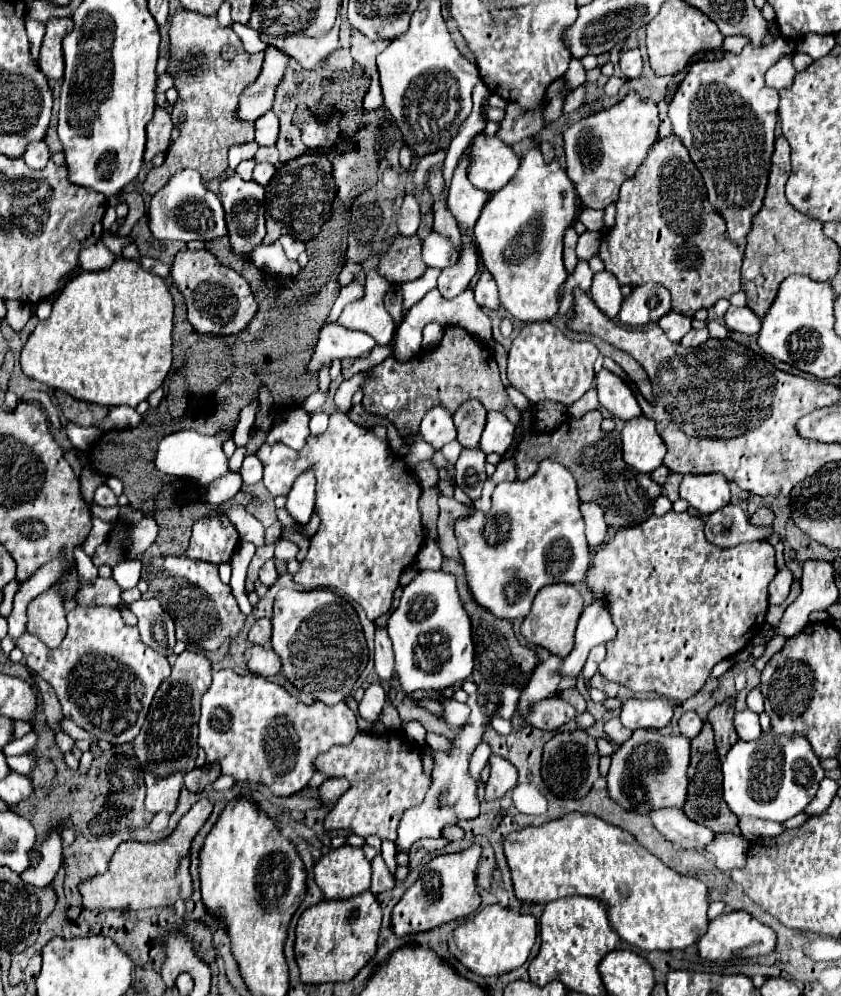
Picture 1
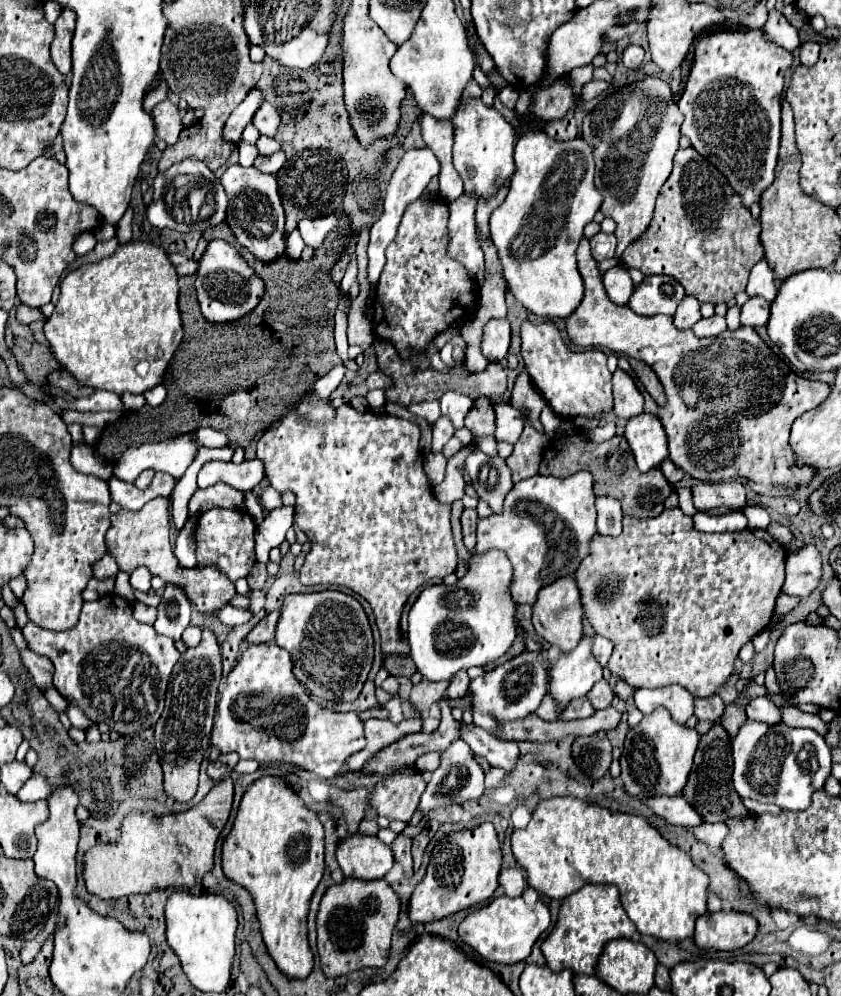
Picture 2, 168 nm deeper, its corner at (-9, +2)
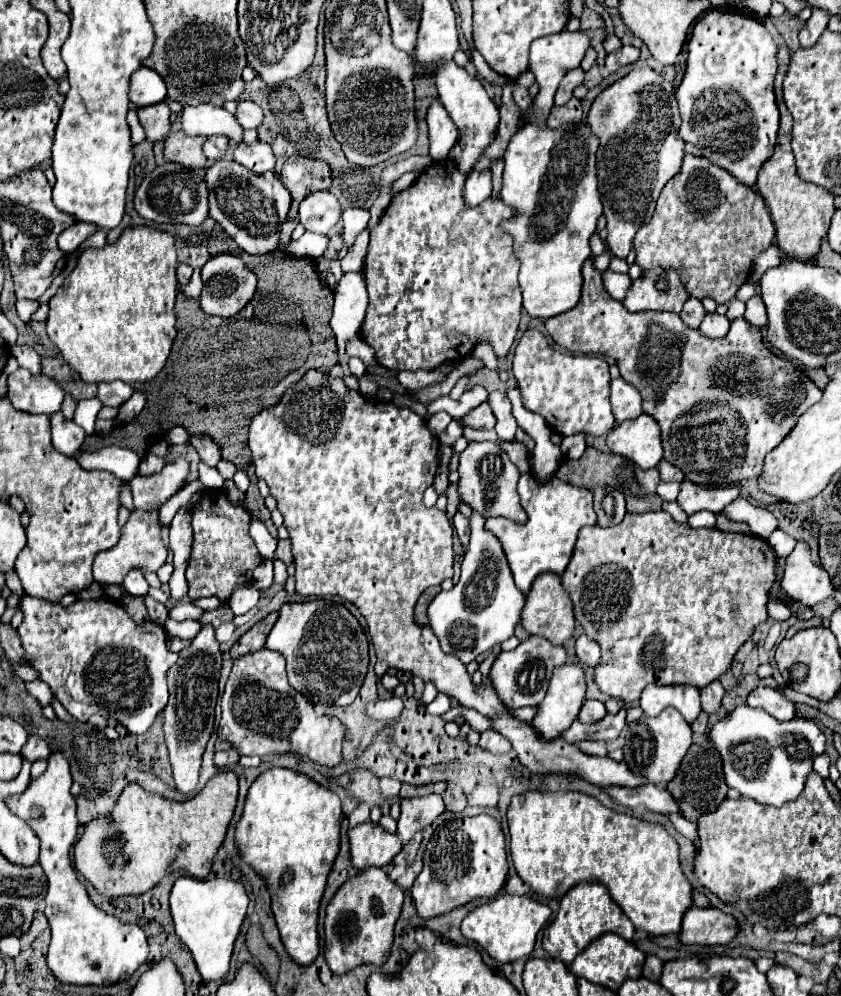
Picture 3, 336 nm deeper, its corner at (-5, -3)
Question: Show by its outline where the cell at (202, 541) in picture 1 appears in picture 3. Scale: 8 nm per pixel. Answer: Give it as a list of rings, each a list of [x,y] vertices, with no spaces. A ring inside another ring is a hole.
[[[206,490],[202,498],[192,506],[192,554],[186,570],[190,584],[190,600],[202,596],[216,596],[220,602],[228,602],[232,590],[240,584],[252,582],[252,572],[262,562],[262,556],[250,538],[250,514],[242,506],[234,506],[228,500],[226,490]]]

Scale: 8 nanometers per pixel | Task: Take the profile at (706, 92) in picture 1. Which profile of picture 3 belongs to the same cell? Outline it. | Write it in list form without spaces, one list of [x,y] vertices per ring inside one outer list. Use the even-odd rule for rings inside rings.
[[[710,10],[692,28],[688,68],[676,90],[682,126],[680,138],[698,146],[704,158],[728,170],[746,186],[756,184],[760,166],[772,156],[780,128],[774,96],[776,52],[770,32],[752,16]]]

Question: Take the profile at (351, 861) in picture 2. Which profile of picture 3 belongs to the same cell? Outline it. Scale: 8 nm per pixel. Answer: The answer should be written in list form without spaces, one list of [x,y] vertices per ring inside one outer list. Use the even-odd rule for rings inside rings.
[[[362,822],[350,828],[350,854],[352,864],[358,870],[366,868],[382,868],[394,860],[394,856],[402,850],[402,842],[398,834],[386,832],[376,822]]]

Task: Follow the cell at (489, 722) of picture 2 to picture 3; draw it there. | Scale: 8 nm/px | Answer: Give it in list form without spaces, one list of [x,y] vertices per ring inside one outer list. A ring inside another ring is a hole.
[[[440,692],[440,694],[434,698],[434,702],[430,702],[430,704],[426,706],[426,710],[428,710],[430,714],[440,716],[440,714],[444,714],[444,712],[450,708],[450,702],[452,702],[452,698],[450,698],[446,692]]]

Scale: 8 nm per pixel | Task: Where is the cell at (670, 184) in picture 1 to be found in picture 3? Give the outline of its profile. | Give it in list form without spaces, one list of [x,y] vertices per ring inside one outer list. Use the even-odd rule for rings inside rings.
[[[686,154],[680,172],[672,178],[672,182],[668,182],[668,186],[664,186],[652,220],[636,232],[634,246],[636,246],[636,262],[640,264],[642,270],[650,270],[656,266],[674,268],[680,274],[680,280],[684,282],[690,296],[700,300],[710,296],[718,304],[726,304],[748,280],[752,262],[762,250],[766,250],[772,244],[772,240],[774,240],[774,224],[770,220],[770,212],[760,192],[740,184],[730,172],[708,162],[706,158]]]

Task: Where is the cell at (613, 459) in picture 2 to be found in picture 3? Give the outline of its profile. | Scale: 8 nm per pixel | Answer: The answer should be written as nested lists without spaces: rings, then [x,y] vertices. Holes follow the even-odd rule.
[[[586,448],[586,452],[582,454],[582,458],[578,458],[578,460],[564,458],[562,464],[560,464],[560,468],[558,468],[558,472],[556,472],[556,476],[562,482],[568,482],[572,486],[582,486],[582,488],[592,488],[592,486],[596,486],[596,482],[618,480],[620,486],[622,486],[622,492],[626,496],[626,508],[628,508],[628,512],[658,512],[662,508],[662,500],[656,494],[656,486],[660,482],[658,468],[642,470],[632,460],[620,458],[616,454],[600,452],[596,448]]]

